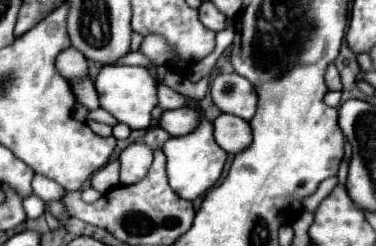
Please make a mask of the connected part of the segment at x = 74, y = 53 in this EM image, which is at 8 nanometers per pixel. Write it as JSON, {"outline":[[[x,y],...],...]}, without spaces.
{"outline":[[[74,47],[64,49],[56,57],[56,69],[58,69],[58,73],[62,73],[62,77],[66,77],[68,83],[82,81],[82,79],[88,77],[88,61]]]}

